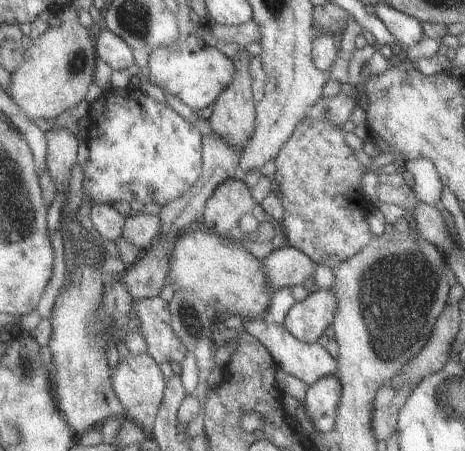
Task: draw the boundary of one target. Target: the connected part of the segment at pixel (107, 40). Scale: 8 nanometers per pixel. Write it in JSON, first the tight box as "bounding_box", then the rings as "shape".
{"bounding_box":[97,28,138,70],"shape":[[[110,28],[98,37],[97,52],[100,59],[106,61],[114,70],[130,69],[138,59],[134,55],[135,49]]]}

